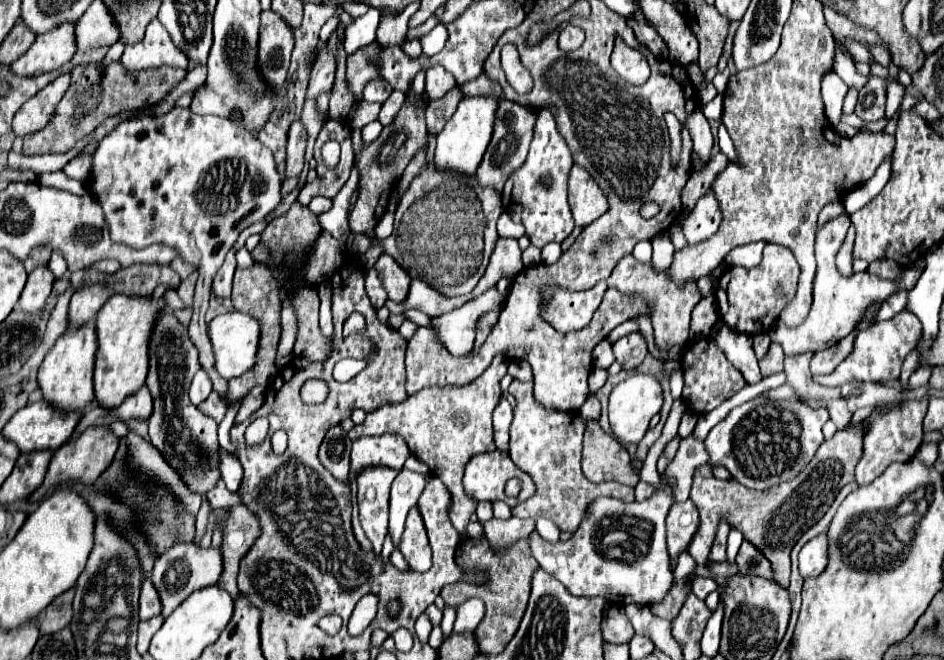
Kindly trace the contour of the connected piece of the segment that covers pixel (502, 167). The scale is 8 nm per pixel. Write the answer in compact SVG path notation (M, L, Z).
M502 100L500 108L496 112L496 126L494 126L494 136L492 142L482 158L480 170L476 172L476 178L480 178L482 186L492 186L496 190L504 188L504 182L510 178L510 174L514 170L518 170L528 154L528 146L534 134L534 124L536 124L536 110L510 102L510 100Z

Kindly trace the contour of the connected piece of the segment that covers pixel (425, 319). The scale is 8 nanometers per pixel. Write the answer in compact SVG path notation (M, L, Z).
M410 309L406 310L404 315L407 320L415 323L418 327L430 325L431 318L421 311Z

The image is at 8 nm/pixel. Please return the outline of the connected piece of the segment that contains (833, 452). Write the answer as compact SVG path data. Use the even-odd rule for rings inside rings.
M862 422L850 424L844 430L838 430L830 440L826 440L810 464L792 480L778 484L768 490L748 490L740 486L734 478L716 480L712 476L712 468L708 464L694 470L692 478L692 492L690 500L698 508L700 514L700 528L696 530L688 552L696 560L698 566L708 564L708 554L716 536L714 526L720 520L726 520L730 528L736 528L744 534L744 538L754 544L764 558L770 562L774 572L774 582L782 588L788 588L790 578L790 552L796 540L812 528L830 508L840 488L854 480L854 468L862 458L862 440L864 440L864 426Z

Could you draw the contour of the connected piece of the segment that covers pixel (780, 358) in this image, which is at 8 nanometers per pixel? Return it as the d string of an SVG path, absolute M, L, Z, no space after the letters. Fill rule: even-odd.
M772 342L770 344L770 350L766 352L766 356L760 360L760 370L762 370L762 376L770 376L770 374L776 374L778 370L782 372L784 368L784 350L780 344Z

